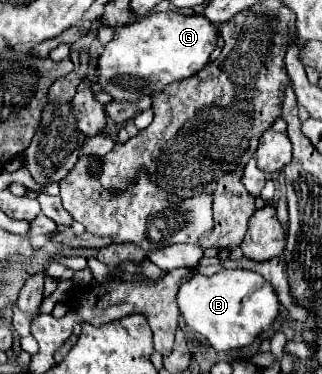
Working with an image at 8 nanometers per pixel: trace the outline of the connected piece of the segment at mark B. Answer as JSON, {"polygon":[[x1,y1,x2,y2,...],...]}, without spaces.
{"polygon":[[222,269,210,277,194,275,178,291,178,307,186,325,204,335,216,351,230,351,250,345,272,327,278,317,280,301,270,281,246,269]]}

